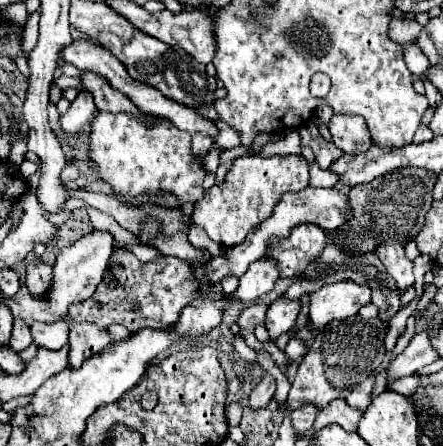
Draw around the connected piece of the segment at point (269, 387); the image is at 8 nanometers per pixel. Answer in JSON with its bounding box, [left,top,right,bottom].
[251,370,275,410]

